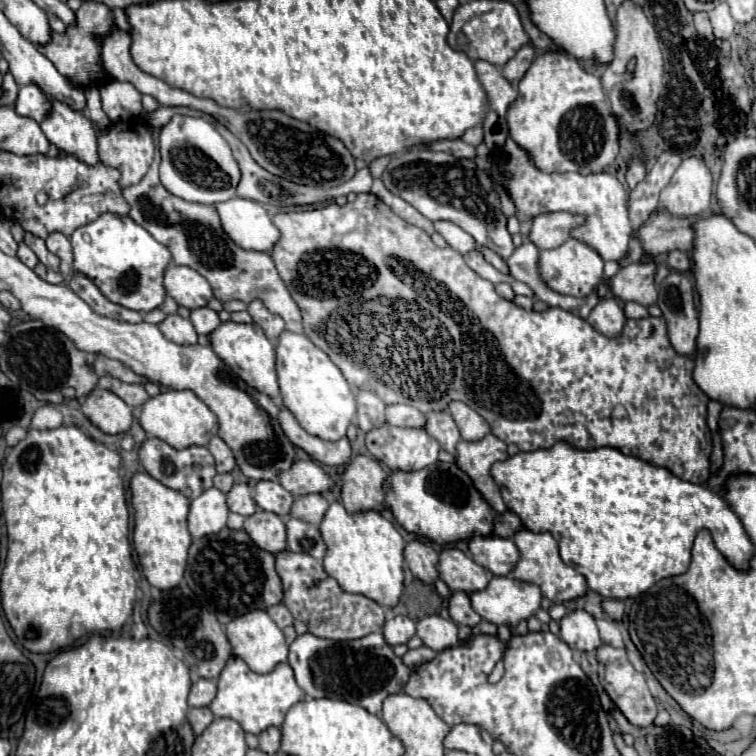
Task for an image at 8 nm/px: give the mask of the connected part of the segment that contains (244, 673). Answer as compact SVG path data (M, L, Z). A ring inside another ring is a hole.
M235 655L229 657L227 665L223 667L219 679L217 679L217 695L211 701L209 709L215 717L229 717L237 721L247 733L259 735L269 725L281 725L285 719L285 713L289 707L297 701L301 701L303 691L299 689L293 669L287 663L279 663L271 673L259 675L247 667L247 663Z

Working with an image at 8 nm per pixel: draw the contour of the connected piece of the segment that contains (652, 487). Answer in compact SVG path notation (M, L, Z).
M557 441L549 449L519 451L505 461L495 461L491 477L499 485L507 509L517 513L529 531L549 531L559 543L561 559L567 565L573 565L573 569L585 577L587 587L601 597L635 597L665 577L685 573L691 561L695 535L701 529L711 531L717 549L737 569L747 569L749 559L755 555L755 545L749 541L739 517L719 493L683 481L671 471L655 467L639 457L623 455L613 447L577 449L567 441Z

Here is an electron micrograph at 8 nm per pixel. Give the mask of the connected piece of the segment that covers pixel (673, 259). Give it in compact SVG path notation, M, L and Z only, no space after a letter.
M673 251L673 253L667 253L667 265L669 265L669 269L683 273L683 271L691 269L693 261L691 261L689 253L685 253L685 251Z

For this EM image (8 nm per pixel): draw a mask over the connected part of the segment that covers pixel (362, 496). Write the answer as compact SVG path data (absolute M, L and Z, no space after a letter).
M355 455L341 475L341 501L349 513L357 511L381 511L385 495L383 483L387 471L381 463L367 455Z

